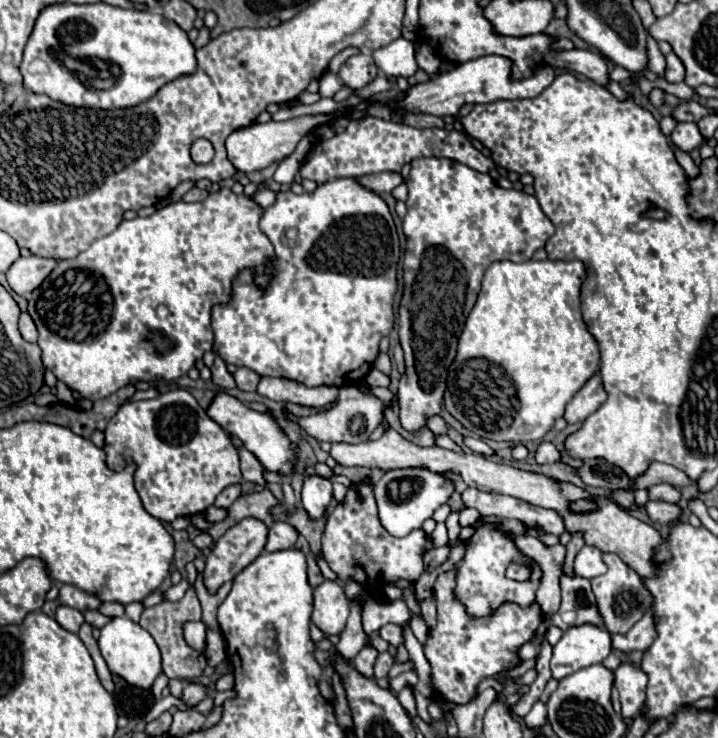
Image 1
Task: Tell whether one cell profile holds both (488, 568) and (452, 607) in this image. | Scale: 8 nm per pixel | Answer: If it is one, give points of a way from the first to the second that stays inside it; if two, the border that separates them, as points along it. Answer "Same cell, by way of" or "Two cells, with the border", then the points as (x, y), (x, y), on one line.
Two cells, with the border (455, 567), (457, 570), (455, 595), (466, 605), (466, 610), (470, 616), (490, 615), (496, 608), (501, 607), (503, 603), (507, 602), (527, 607)

